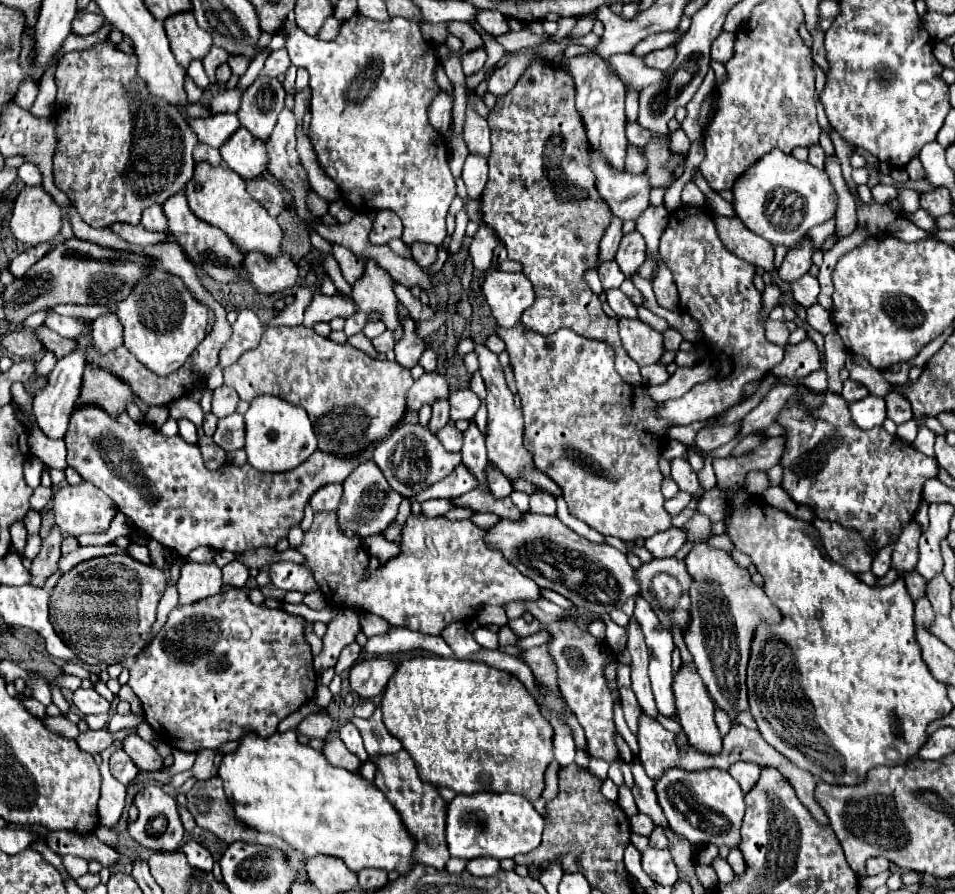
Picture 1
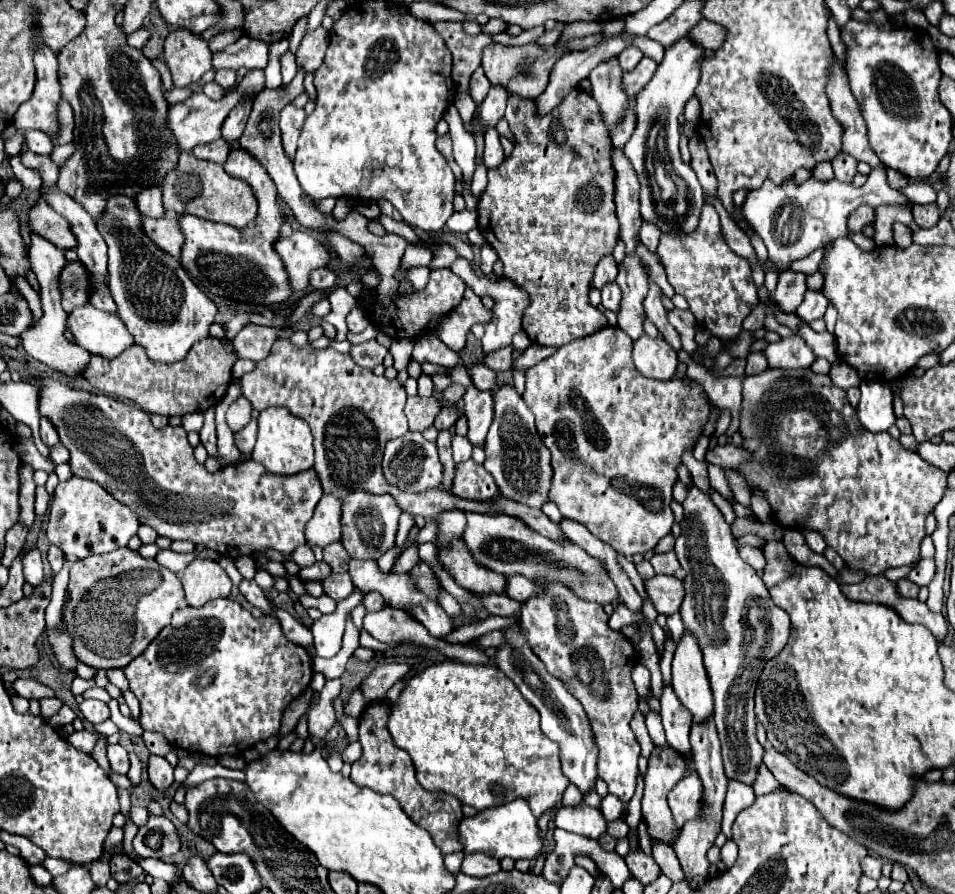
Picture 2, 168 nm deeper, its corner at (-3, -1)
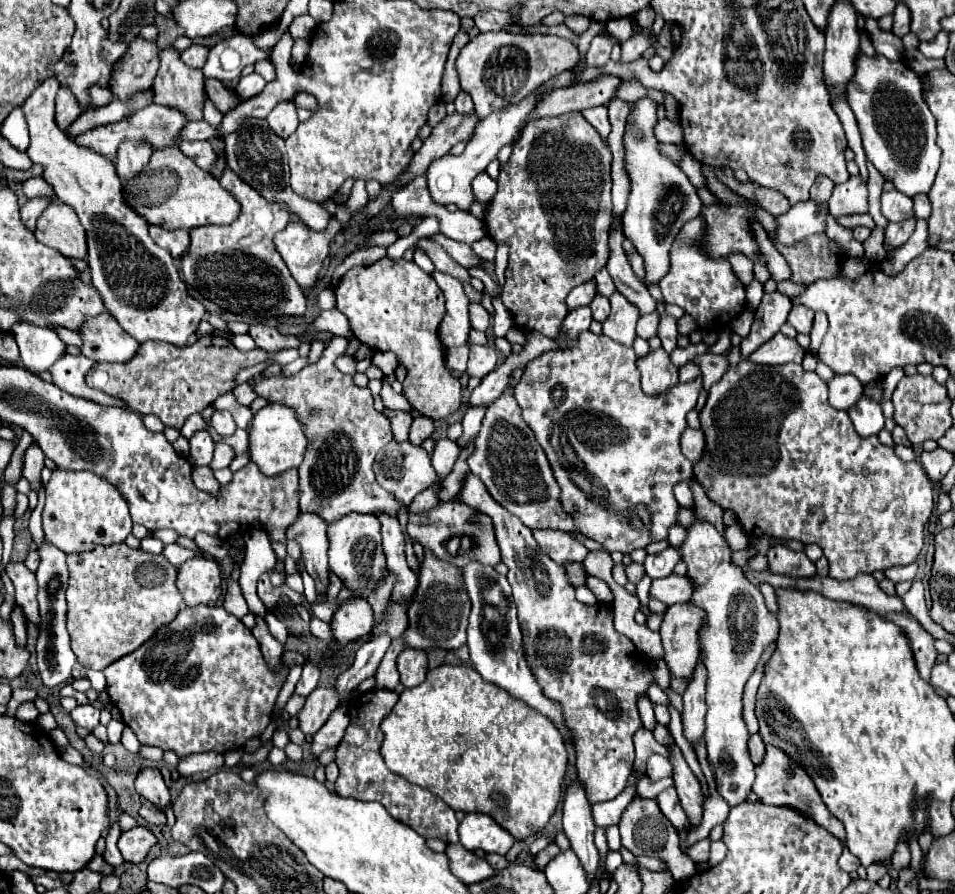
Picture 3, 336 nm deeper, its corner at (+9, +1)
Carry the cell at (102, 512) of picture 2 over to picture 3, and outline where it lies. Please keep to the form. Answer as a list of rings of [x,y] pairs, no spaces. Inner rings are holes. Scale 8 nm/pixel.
[[[55,469],[45,483],[43,531],[45,537],[65,553],[83,553],[97,545],[121,543],[131,533],[131,525],[127,501],[107,479],[91,471]]]

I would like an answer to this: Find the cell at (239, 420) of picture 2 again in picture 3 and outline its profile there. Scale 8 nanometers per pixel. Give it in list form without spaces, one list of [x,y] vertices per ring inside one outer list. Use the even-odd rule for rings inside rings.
[[[215,411],[213,419],[211,419],[211,427],[213,427],[221,437],[229,437],[229,435],[233,435],[235,429],[237,429],[237,425],[235,425],[235,421],[233,421],[233,417],[231,417],[229,411]]]

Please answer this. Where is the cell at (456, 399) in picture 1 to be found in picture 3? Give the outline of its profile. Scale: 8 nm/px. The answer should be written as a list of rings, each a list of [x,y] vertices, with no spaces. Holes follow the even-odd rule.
[[[415,415],[411,423],[411,431],[409,431],[409,443],[421,445],[425,439],[431,437],[431,433],[433,433],[433,421],[429,417]]]

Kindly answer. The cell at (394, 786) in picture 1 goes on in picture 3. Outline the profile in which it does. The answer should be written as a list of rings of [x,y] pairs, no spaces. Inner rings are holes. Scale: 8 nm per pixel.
[[[373,689],[349,701],[347,709],[349,709],[351,723],[345,731],[343,741],[339,743],[335,751],[335,763],[339,767],[339,777],[335,781],[335,793],[339,793],[341,797],[355,797],[359,801],[381,803],[391,813],[391,817],[403,821],[405,825],[409,825],[413,831],[417,831],[425,839],[435,837],[435,839],[441,839],[443,843],[459,843],[459,837],[457,837],[459,823],[455,819],[455,811],[447,803],[443,803],[437,795],[427,793],[427,789],[419,789],[419,785],[413,785],[405,781],[403,777],[391,773],[387,765],[383,763],[383,757],[379,753],[383,731],[379,725],[391,713],[397,699],[399,695],[395,691]]]

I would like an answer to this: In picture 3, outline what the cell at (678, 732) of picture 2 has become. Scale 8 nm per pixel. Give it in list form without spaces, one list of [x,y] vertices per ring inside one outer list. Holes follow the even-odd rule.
[[[673,745],[673,747],[669,747],[669,751],[671,751],[671,759],[669,761],[671,761],[673,769],[675,769],[673,781],[675,781],[677,795],[681,799],[681,807],[683,807],[685,815],[689,817],[691,825],[693,827],[699,827],[701,825],[701,819],[703,819],[705,795],[701,793],[701,785],[699,785],[697,777],[687,767],[681,749],[677,745]]]

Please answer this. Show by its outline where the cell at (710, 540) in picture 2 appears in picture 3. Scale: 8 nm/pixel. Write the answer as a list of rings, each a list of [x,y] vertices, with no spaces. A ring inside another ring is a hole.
[[[695,519],[687,529],[687,539],[681,545],[683,561],[689,567],[689,577],[695,581],[691,603],[707,613],[707,625],[701,629],[701,653],[705,657],[707,679],[707,729],[705,741],[709,751],[709,765],[717,783],[719,795],[735,807],[747,801],[755,781],[755,765],[749,759],[747,739],[749,731],[741,715],[741,697],[747,679],[751,677],[763,649],[779,635],[779,621],[765,607],[761,591],[751,585],[743,569],[731,563],[731,549],[721,533],[705,521]]]

